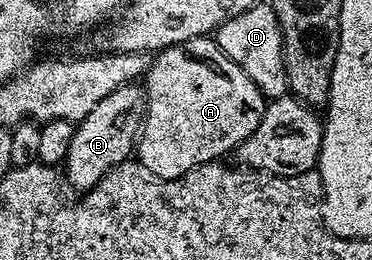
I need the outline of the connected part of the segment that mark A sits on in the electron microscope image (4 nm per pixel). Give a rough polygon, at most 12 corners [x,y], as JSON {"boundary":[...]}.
{"boundary":[[212,36],[145,72],[135,157],[168,181],[259,127],[267,99]]}

